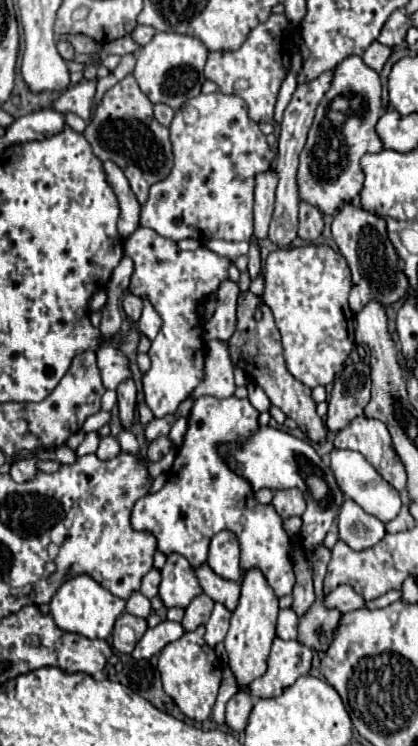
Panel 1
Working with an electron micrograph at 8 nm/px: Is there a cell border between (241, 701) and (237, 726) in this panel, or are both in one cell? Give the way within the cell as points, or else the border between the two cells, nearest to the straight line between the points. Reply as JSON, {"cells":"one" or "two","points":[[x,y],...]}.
{"cells":"one","points":[[242,714]]}

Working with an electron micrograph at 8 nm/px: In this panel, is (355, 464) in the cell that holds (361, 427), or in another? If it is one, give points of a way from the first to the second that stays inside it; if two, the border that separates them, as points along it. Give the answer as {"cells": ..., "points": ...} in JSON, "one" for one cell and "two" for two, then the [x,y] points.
{"cells":"two","points":[[334,449],[353,450],[362,454],[374,467],[374,470],[402,495]]}

